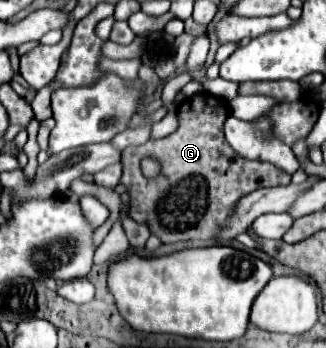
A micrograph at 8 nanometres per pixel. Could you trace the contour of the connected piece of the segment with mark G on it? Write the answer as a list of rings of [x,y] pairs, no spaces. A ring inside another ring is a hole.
[[[200,92],[192,98],[186,98],[178,106],[178,118],[180,126],[174,134],[160,138],[160,140],[148,140],[142,146],[130,146],[122,152],[122,184],[128,186],[130,194],[130,218],[136,222],[144,222],[150,226],[152,234],[156,234],[164,244],[168,242],[188,242],[188,240],[212,240],[218,234],[218,228],[230,218],[234,212],[238,200],[258,188],[264,186],[284,186],[290,184],[290,174],[282,172],[270,162],[260,162],[260,160],[248,160],[238,156],[230,144],[224,138],[224,122],[230,116],[228,102],[222,98],[216,98],[208,92]],[[152,156],[160,160],[162,172],[154,180],[146,180],[140,170],[140,160]]]

